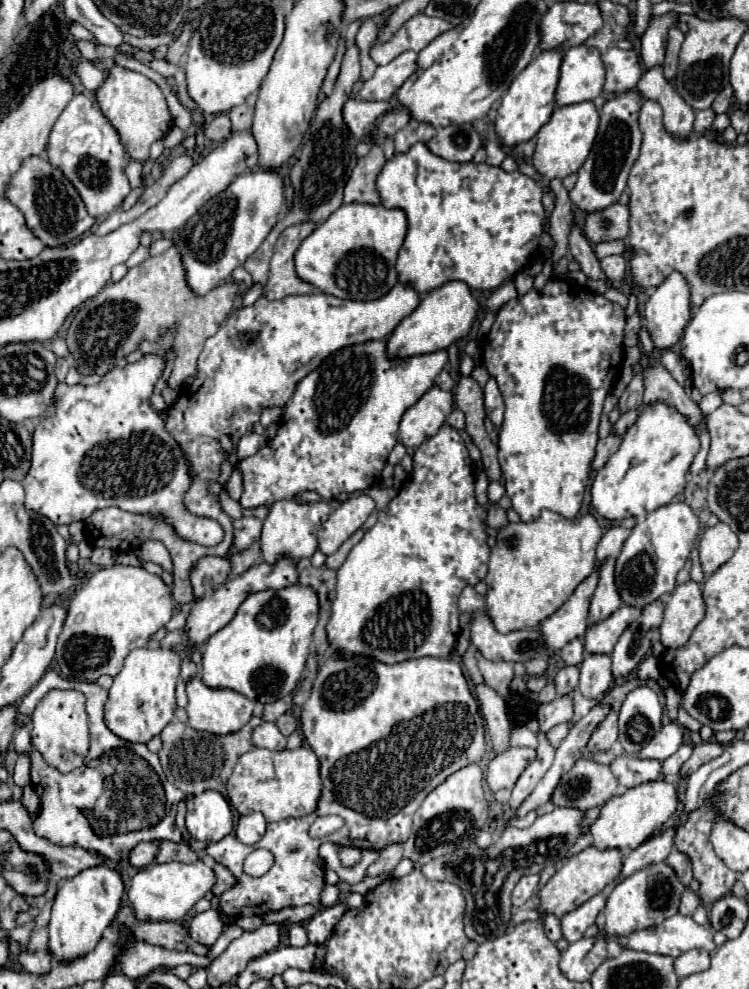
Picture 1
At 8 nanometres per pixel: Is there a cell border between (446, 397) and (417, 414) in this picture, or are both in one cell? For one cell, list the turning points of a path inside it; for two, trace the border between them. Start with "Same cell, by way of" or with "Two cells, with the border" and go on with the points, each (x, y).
Same cell, by way of (423, 405)

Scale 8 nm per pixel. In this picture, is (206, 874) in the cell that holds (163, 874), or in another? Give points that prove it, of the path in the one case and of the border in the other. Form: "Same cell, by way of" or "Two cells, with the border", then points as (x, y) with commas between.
Same cell, by way of (182, 883)

